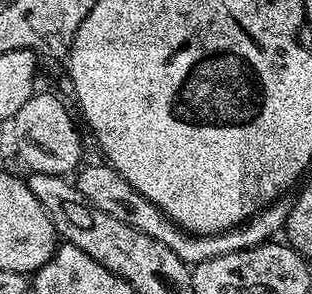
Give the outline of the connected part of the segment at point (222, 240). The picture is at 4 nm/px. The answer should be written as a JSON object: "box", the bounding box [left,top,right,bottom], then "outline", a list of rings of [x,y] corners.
{"box":[72,162,294,265],"outline":[[[87,162],[73,176],[72,182],[76,190],[92,205],[96,205],[96,209],[108,213],[108,217],[116,217],[116,221],[124,221],[124,225],[132,225],[132,229],[140,229],[140,233],[148,233],[148,237],[156,237],[160,245],[168,245],[168,249],[172,249],[172,253],[176,253],[176,257],[183,259],[187,265],[203,263],[212,257],[224,257],[224,253],[236,253],[271,242],[277,236],[274,234],[277,231],[279,234],[285,228],[288,213],[294,204],[294,199],[290,197],[276,199],[264,209],[260,209],[248,221],[232,229],[215,235],[193,235],[191,231],[183,231],[176,226],[162,210],[152,205],[152,201],[148,201],[148,197],[136,193],[136,189],[132,189],[132,185],[128,185],[128,181],[124,181],[124,177],[120,177],[120,173],[112,169],[109,163],[97,162],[90,164]]]}

